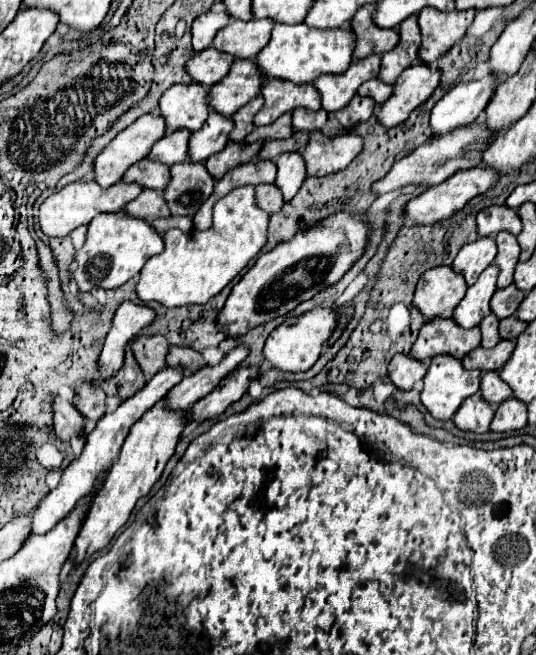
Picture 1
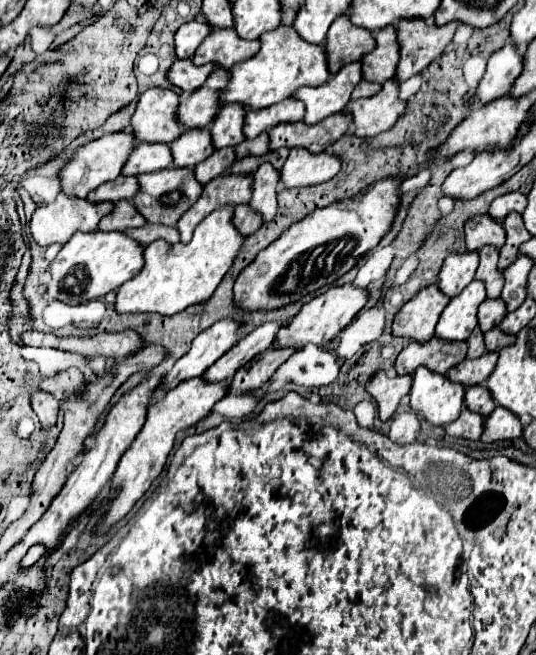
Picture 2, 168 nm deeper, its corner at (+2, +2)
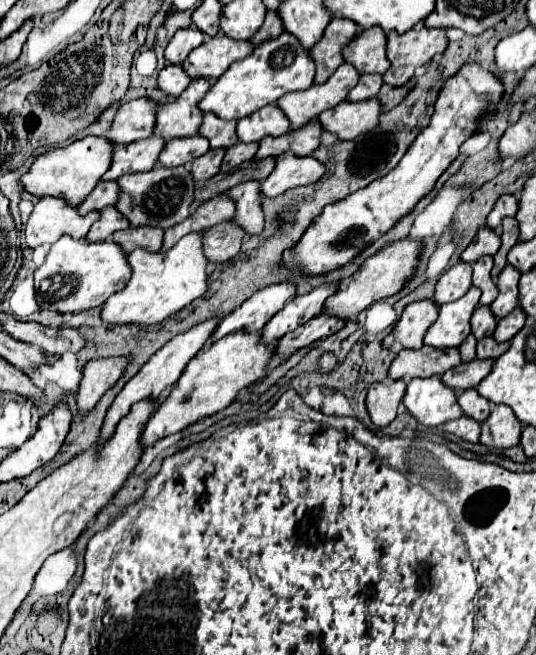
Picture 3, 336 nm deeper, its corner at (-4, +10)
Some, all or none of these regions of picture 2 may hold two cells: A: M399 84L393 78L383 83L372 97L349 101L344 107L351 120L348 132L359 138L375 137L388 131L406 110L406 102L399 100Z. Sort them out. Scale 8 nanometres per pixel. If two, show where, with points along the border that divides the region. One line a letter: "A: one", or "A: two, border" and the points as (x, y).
A: one

